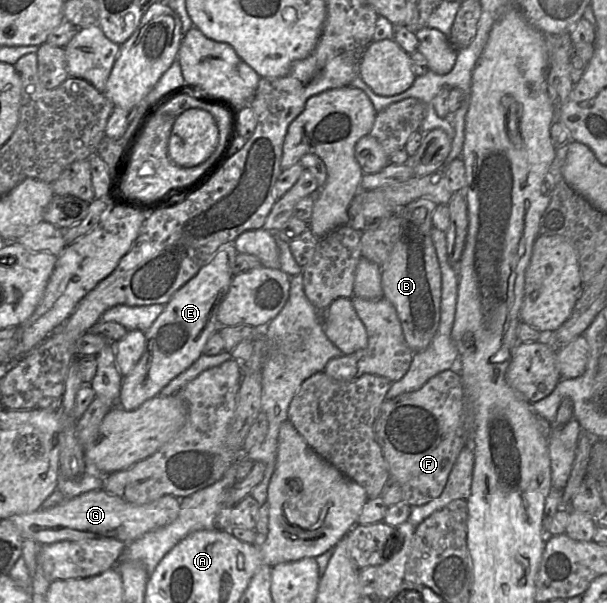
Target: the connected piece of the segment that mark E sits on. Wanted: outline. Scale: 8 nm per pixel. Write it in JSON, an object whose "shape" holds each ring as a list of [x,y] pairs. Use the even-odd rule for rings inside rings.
{"shape":[[[234,242],[222,245],[212,256],[211,260],[172,295],[171,299],[165,305],[164,311],[145,333],[146,345],[140,360],[123,379],[118,399],[118,405],[123,409],[127,411],[135,410],[146,400],[159,395],[161,390],[167,386],[173,378],[188,369],[203,354],[207,340],[220,328],[217,321],[217,310],[234,277],[233,263],[237,253]]]}

